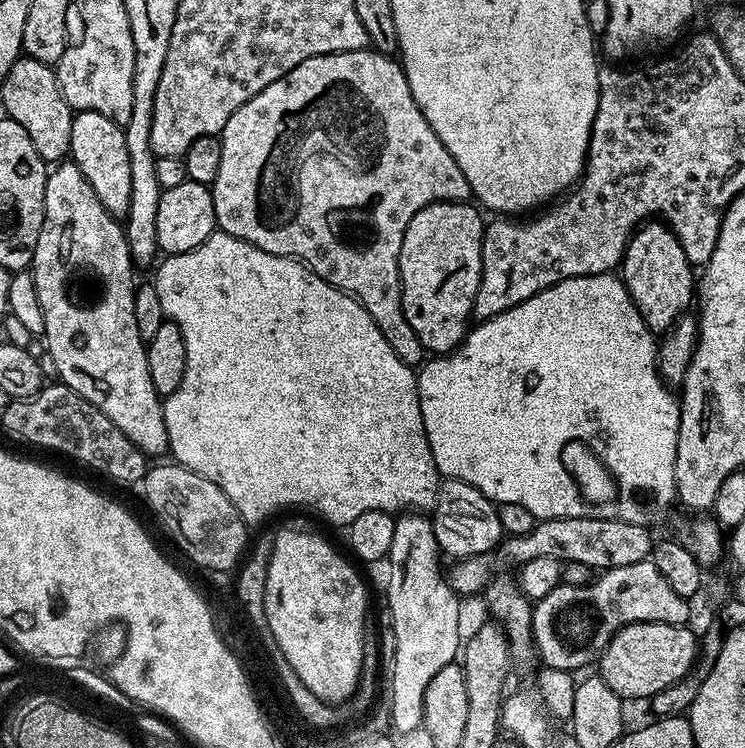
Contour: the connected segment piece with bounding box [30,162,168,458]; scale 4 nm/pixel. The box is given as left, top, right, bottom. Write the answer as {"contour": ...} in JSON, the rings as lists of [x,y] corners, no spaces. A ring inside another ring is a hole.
{"contour":[[[57,163],[48,173],[42,234],[38,234],[30,271],[44,311],[42,339],[48,343],[48,356],[60,375],[59,383],[102,410],[146,457],[163,457],[160,455],[168,452],[164,406],[154,382],[150,382],[148,349],[138,334],[138,318],[134,318],[137,285],[132,284],[132,255],[121,221],[98,202],[98,194],[74,163]]]}

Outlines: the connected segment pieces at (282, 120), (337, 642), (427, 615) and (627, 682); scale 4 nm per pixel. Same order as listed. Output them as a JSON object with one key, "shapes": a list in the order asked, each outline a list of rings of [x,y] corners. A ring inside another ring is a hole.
{"shapes":[[[[365,50],[362,52],[335,52],[329,56],[315,56],[290,70],[278,82],[270,82],[266,90],[262,90],[250,102],[246,102],[226,122],[220,136],[222,146],[222,166],[218,166],[218,178],[210,185],[216,227],[219,231],[230,234],[239,240],[258,246],[258,250],[266,250],[270,254],[291,256],[302,264],[307,264],[310,271],[318,274],[330,286],[347,292],[355,298],[374,318],[378,328],[385,335],[387,342],[402,363],[420,366],[425,363],[426,349],[418,342],[418,334],[410,330],[410,322],[406,322],[404,311],[400,305],[400,251],[402,238],[406,234],[406,226],[410,226],[410,218],[431,204],[443,200],[467,201],[472,196],[470,186],[466,182],[466,174],[458,170],[458,162],[450,158],[450,150],[442,146],[438,134],[430,130],[430,122],[422,114],[418,102],[410,94],[410,82],[406,78],[403,67],[392,56],[384,56],[381,52]]],[[[276,532],[272,542],[272,553],[270,554],[270,566],[266,570],[266,598],[264,599],[264,609],[266,610],[266,622],[268,623],[267,635],[272,636],[272,640],[277,644],[279,655],[286,658],[286,662],[298,674],[298,678],[314,694],[326,704],[337,706],[351,701],[354,690],[360,681],[360,667],[362,666],[362,654],[364,653],[364,630],[366,621],[364,615],[368,612],[368,592],[364,589],[364,584],[360,581],[360,576],[323,540],[320,536],[315,536],[312,532]]],[[[404,514],[397,519],[394,526],[394,539],[386,564],[392,569],[388,572],[388,601],[386,607],[393,619],[394,642],[397,646],[394,667],[394,694],[390,699],[391,727],[400,732],[412,732],[424,723],[424,695],[430,686],[430,678],[442,670],[442,666],[453,663],[462,648],[460,638],[460,604],[461,597],[449,584],[445,569],[440,569],[442,553],[434,538],[431,519],[424,514]]],[[[638,622],[637,624],[625,624],[614,634],[614,638],[604,651],[600,653],[598,661],[598,675],[600,679],[614,690],[625,701],[647,701],[657,696],[666,686],[674,686],[688,672],[691,672],[698,660],[698,636],[691,632],[691,627],[678,624],[663,624],[662,622]]]]}

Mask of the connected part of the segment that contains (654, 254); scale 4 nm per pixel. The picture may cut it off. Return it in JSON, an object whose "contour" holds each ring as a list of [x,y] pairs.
{"contour":[[[663,222],[645,223],[632,233],[632,239],[629,240],[624,251],[622,279],[628,288],[628,293],[638,310],[638,314],[642,314],[646,326],[654,334],[667,332],[681,316],[689,311],[688,303],[691,300],[693,303],[694,300],[694,265],[686,258],[684,247],[680,245],[671,228]]]}

